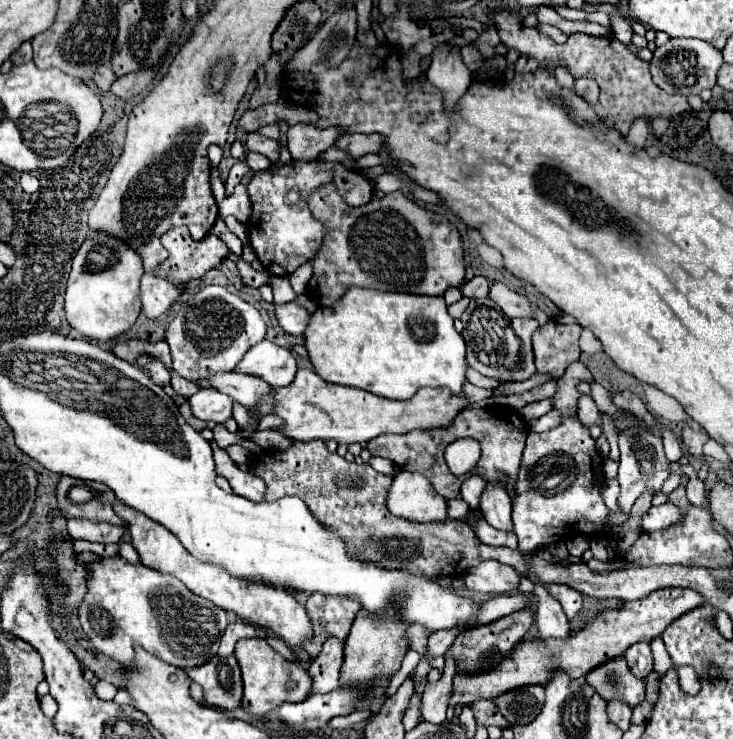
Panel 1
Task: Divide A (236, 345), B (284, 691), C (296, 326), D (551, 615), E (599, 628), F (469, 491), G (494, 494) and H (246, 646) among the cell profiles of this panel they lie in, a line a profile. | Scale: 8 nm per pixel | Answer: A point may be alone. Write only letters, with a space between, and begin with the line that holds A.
A
B H
C
D
E
F
G

